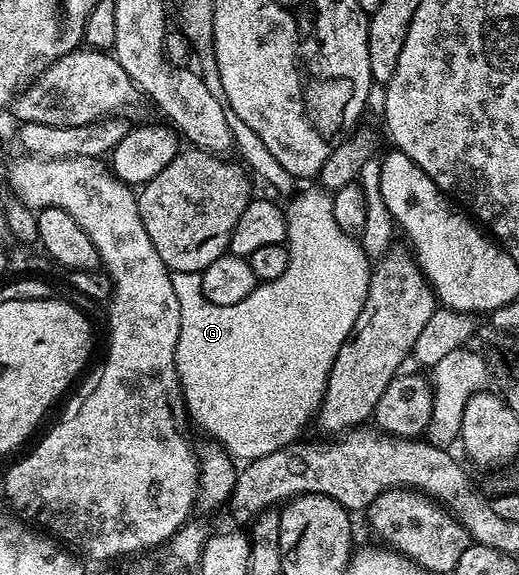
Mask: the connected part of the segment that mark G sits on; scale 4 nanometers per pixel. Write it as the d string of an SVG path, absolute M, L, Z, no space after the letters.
M320 187L314 189L302 188L288 198L288 204L284 206L285 232L289 246L289 262L287 271L279 275L274 281L258 283L239 303L230 305L216 305L211 303L203 295L201 290L201 275L199 273L173 273L173 286L175 287L175 299L179 299L179 343L175 347L175 367L179 382L179 393L183 398L183 405L189 408L189 417L206 433L206 438L212 439L220 445L230 457L241 463L248 463L259 459L263 455L271 455L280 449L286 449L298 440L297 437L316 418L317 410L321 408L321 402L325 400L325 388L327 379L331 375L331 367L335 363L335 355L339 355L339 347L351 335L351 327L355 327L355 319L359 319L359 311L363 311L367 291L369 290L369 274L371 272L371 260L361 246L360 240L352 233L345 233L339 223L335 223L335 211L333 210L333 198L326 190Z

